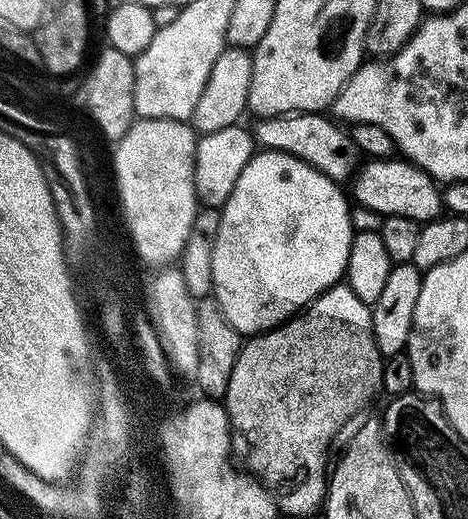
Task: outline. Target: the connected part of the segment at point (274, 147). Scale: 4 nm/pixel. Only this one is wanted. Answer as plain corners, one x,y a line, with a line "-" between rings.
294,112
257,119
256,128
254,127
256,143
261,149
270,152
285,152
296,156
334,181
344,182
344,179
347,181
357,171
358,151
352,144
351,135
345,130
343,132
339,128
341,125
331,115
329,116
318,112

